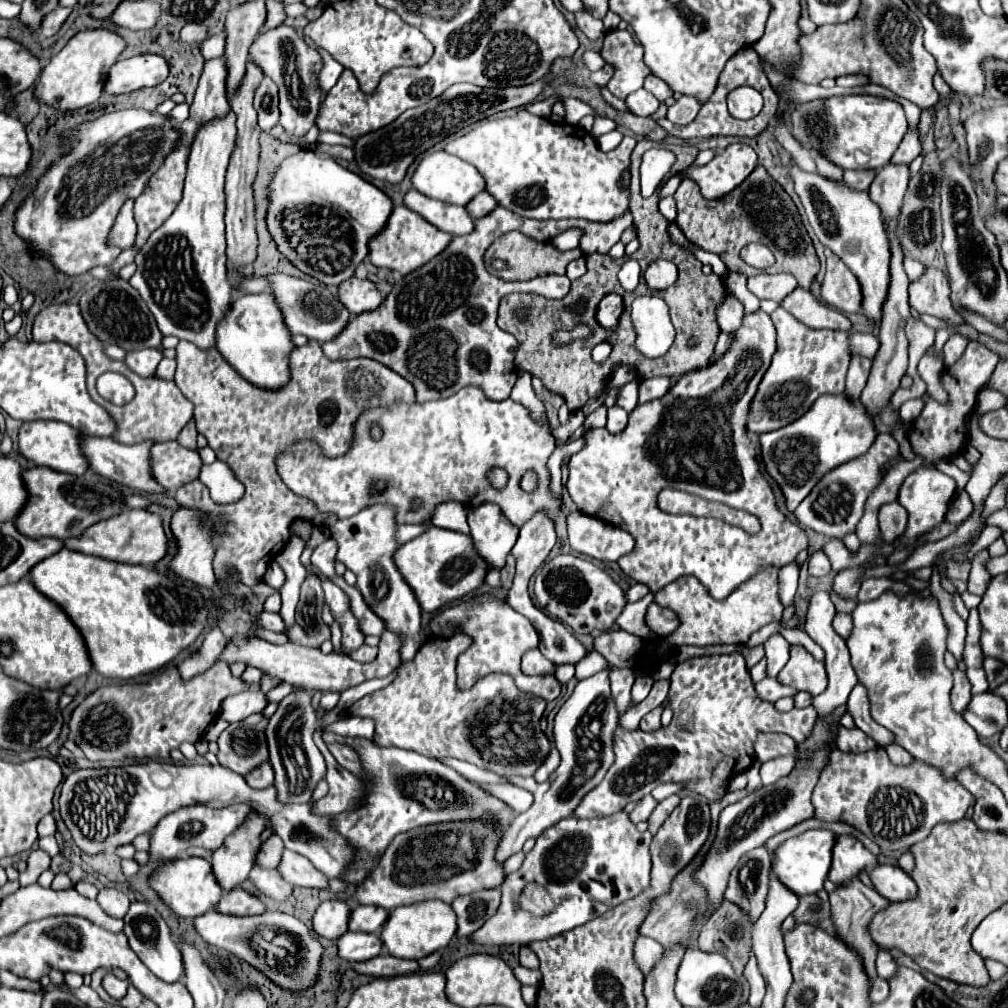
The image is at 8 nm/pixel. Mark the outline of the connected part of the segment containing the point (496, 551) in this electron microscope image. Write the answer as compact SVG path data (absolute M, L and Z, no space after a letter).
M484 503L482 507L468 511L468 525L478 555L492 569L502 569L506 555L518 539L518 527L514 527L494 503Z

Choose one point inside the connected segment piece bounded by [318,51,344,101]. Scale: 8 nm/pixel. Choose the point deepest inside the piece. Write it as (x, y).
(330, 71)

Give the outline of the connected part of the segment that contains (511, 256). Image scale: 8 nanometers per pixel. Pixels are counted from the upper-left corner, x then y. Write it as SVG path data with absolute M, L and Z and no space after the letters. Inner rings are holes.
M510 231L502 237L498 237L490 247L488 251L484 253L484 265L488 267L490 273L498 275L500 279L504 281L528 281L528 279L534 279L534 277L540 277L540 275L550 275L550 273L558 273L558 275L564 275L566 273L566 265L572 261L572 259L578 259L582 255L582 249L576 247L572 251L558 251L550 241L542 243L542 241L536 241L532 237L526 237L524 233L520 231ZM492 259L502 259L508 263L508 271L494 271L490 267L490 261Z

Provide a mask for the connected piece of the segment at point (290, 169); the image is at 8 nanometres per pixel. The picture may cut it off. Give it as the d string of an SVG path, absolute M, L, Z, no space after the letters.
M300 149L298 153L286 157L278 165L268 185L266 229L272 241L294 267L324 285L340 285L354 275L354 269L368 255L368 239L384 227L390 213L392 201L378 187L364 181L360 175L344 169L332 157L316 155L312 149Z

